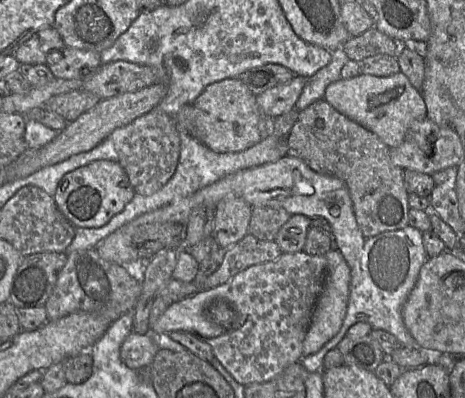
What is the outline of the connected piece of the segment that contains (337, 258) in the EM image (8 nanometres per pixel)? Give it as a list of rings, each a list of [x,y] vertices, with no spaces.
[[[331,249],[324,254],[327,260],[327,273],[322,291],[312,312],[311,321],[303,340],[303,357],[316,353],[340,330],[347,310],[351,282],[351,268],[337,249]]]

